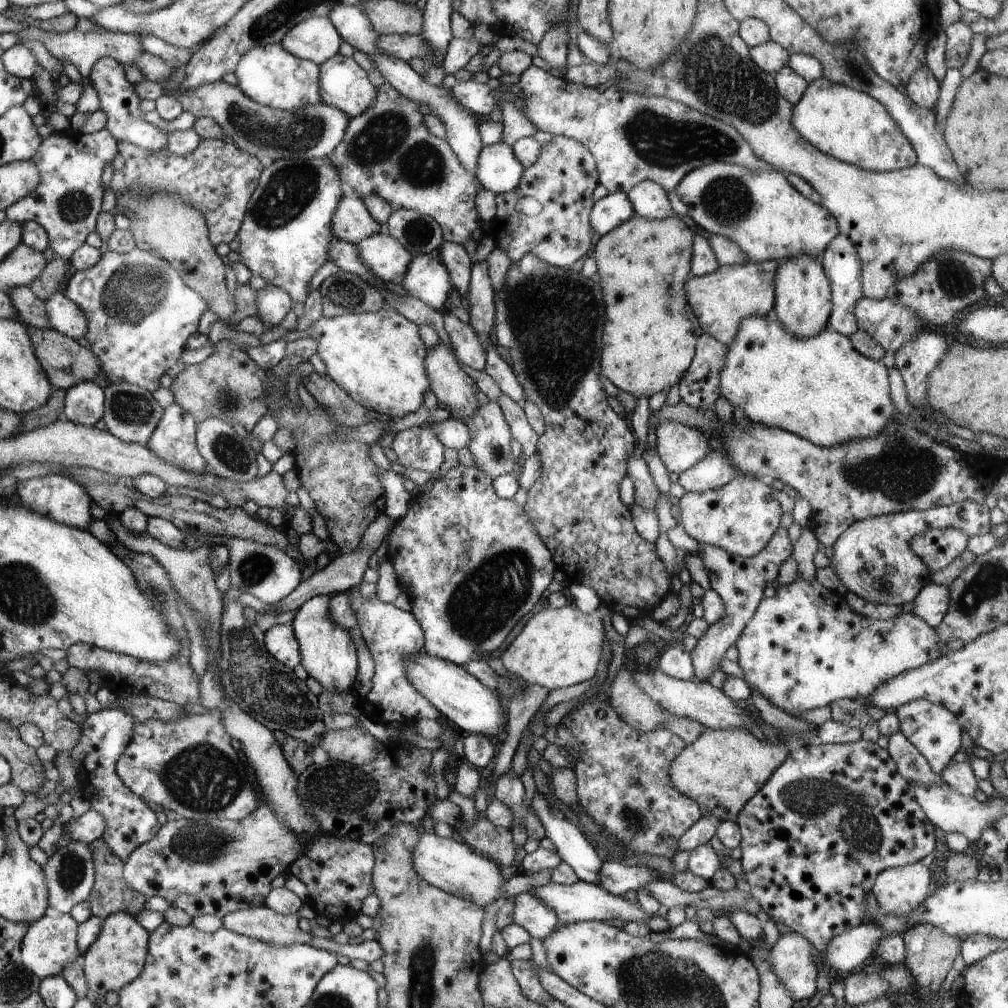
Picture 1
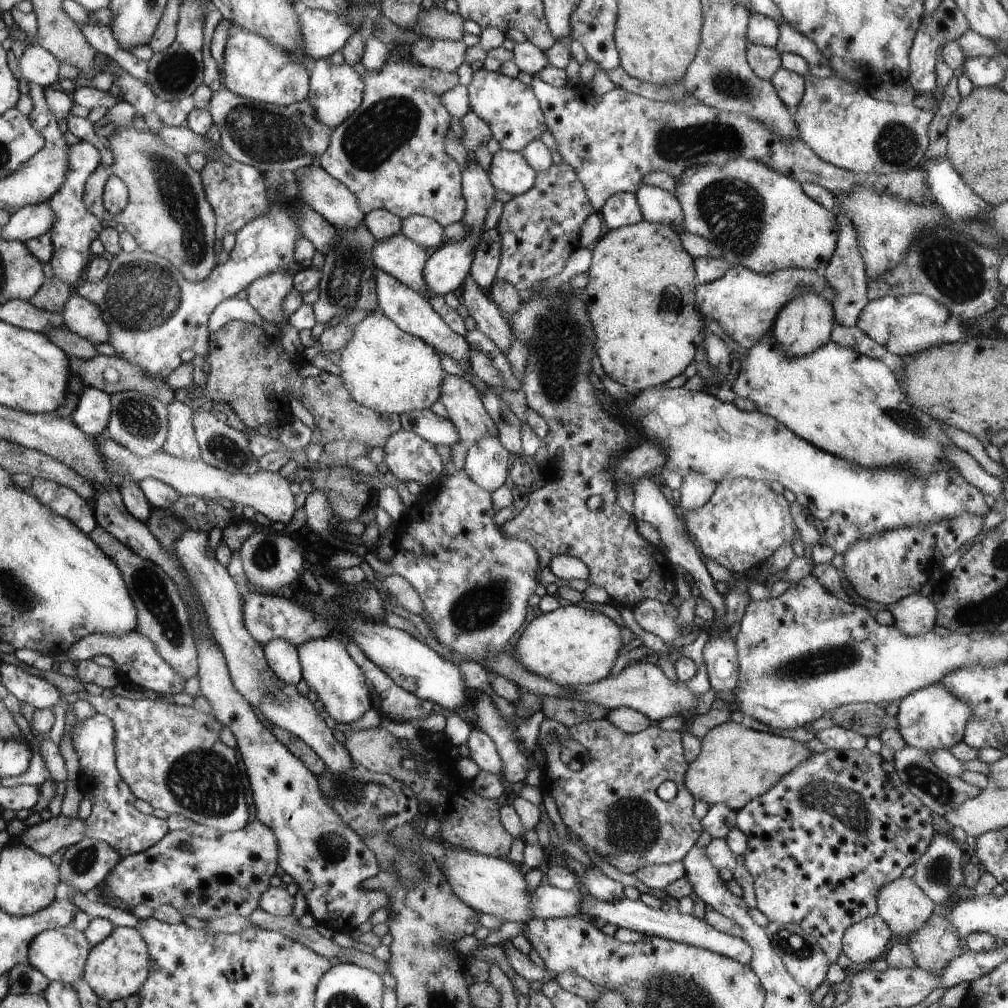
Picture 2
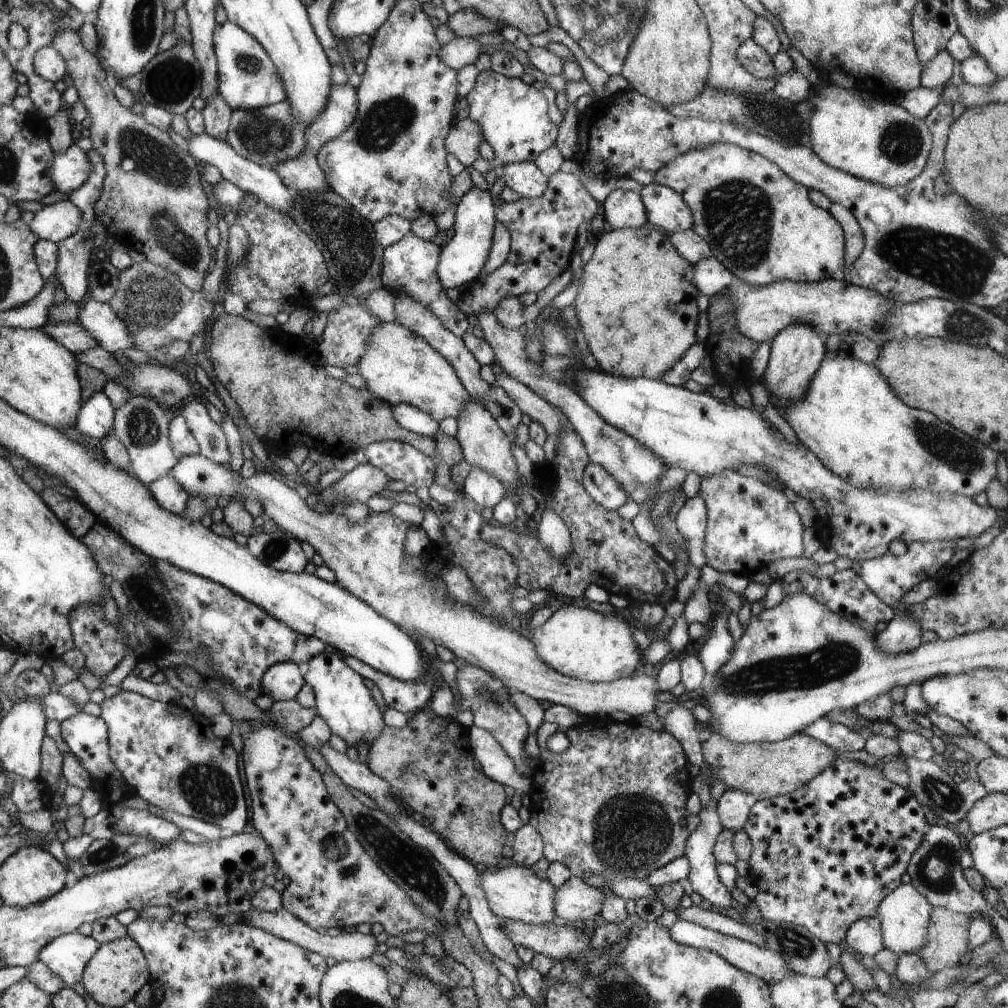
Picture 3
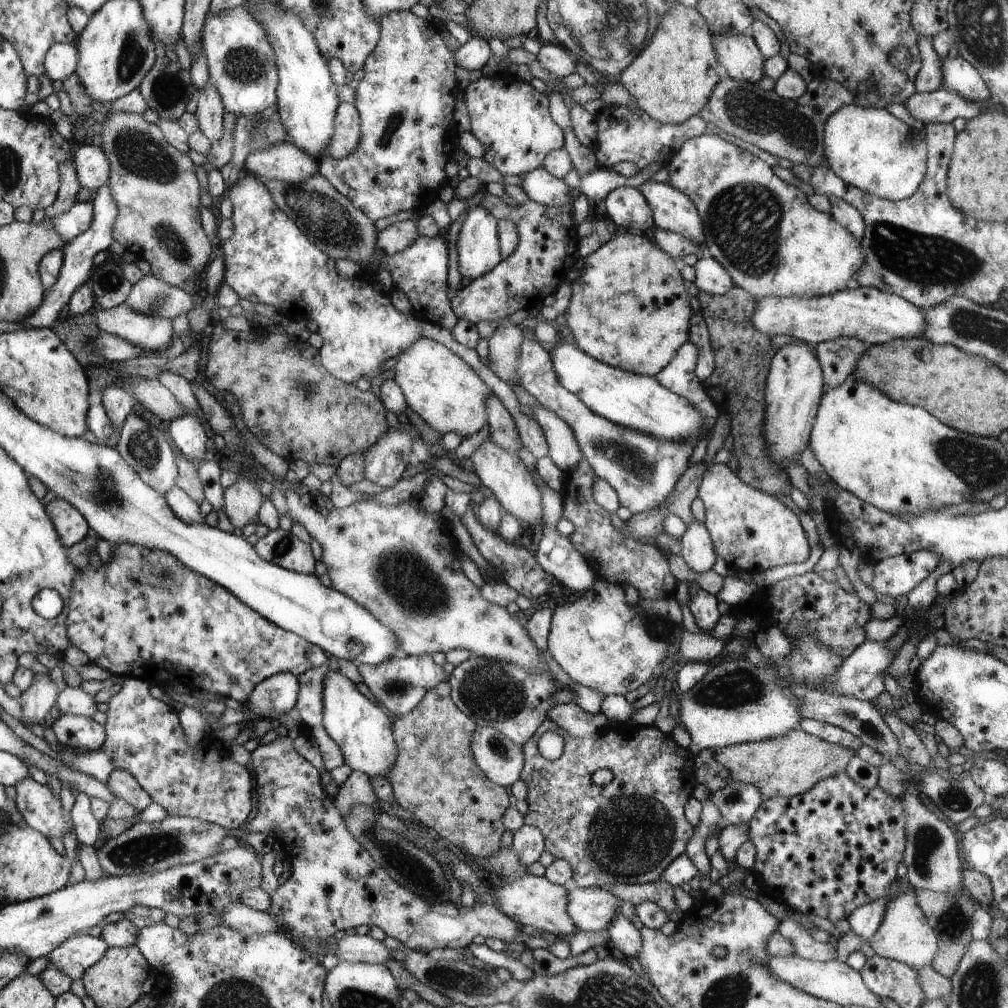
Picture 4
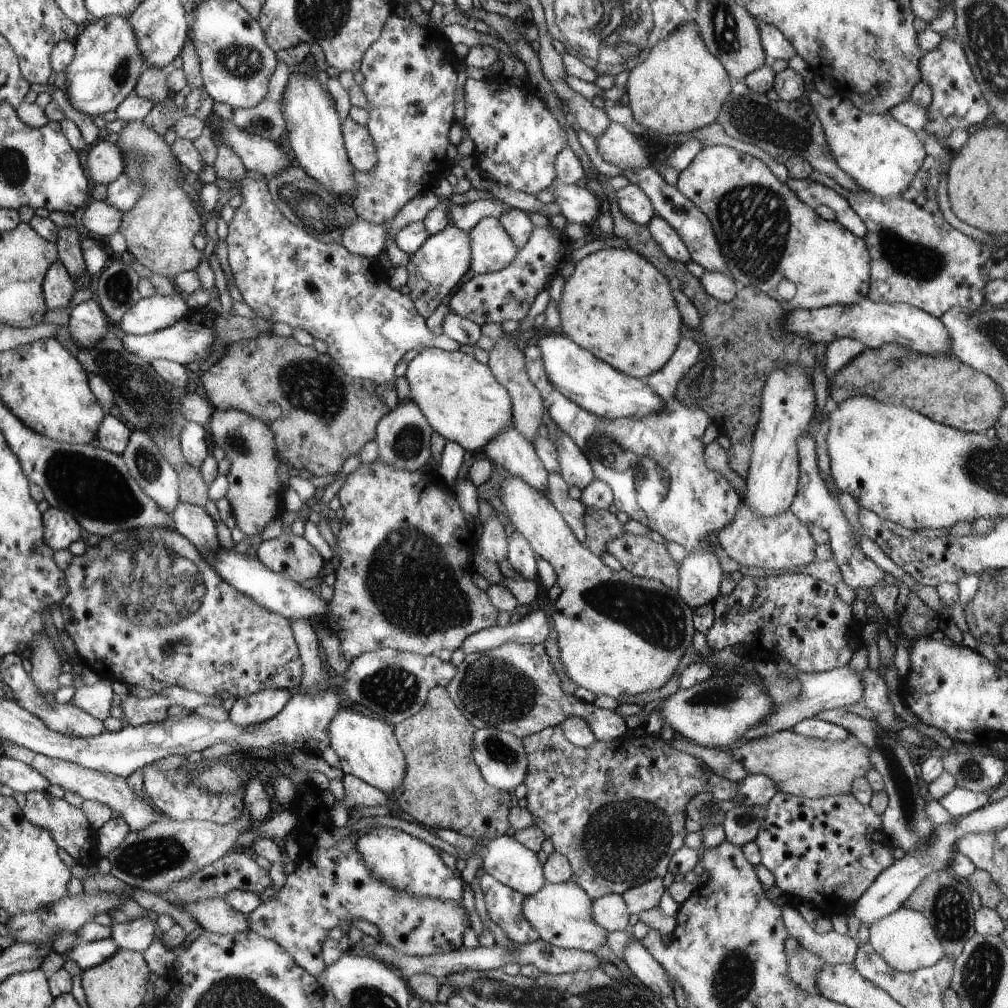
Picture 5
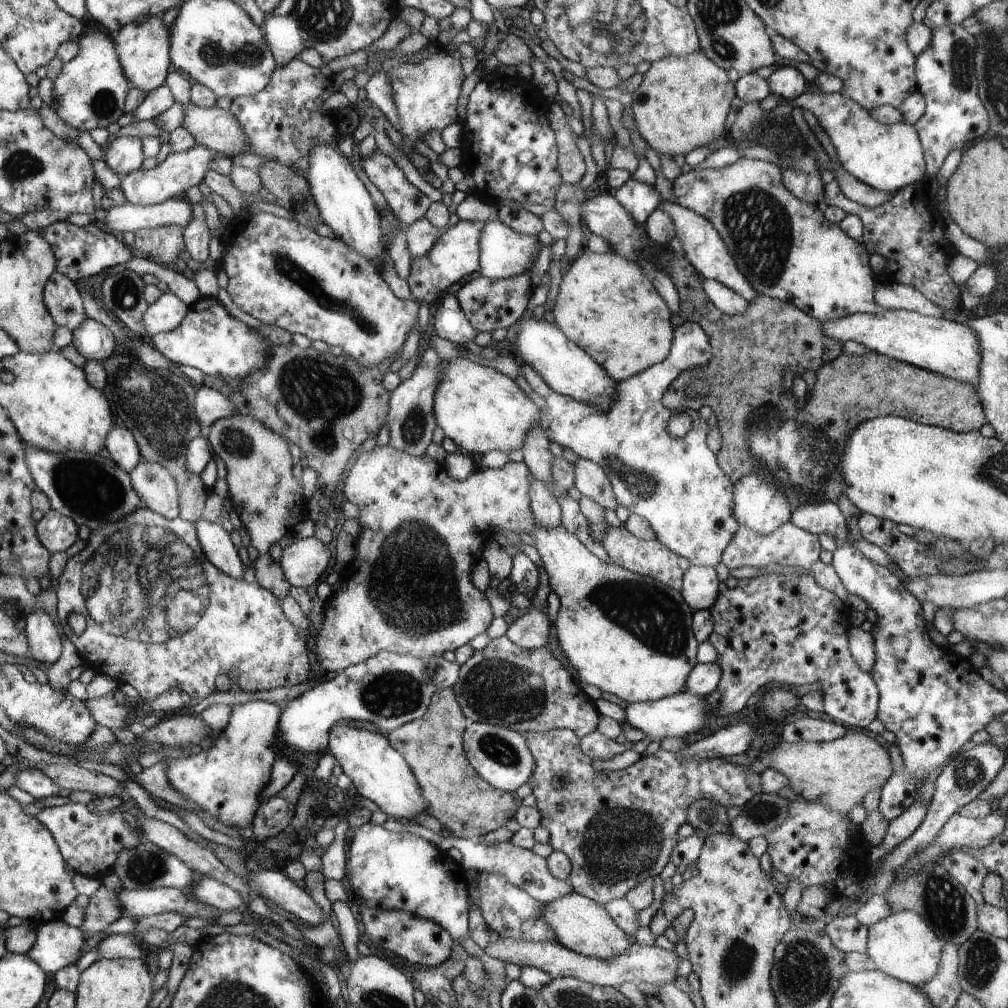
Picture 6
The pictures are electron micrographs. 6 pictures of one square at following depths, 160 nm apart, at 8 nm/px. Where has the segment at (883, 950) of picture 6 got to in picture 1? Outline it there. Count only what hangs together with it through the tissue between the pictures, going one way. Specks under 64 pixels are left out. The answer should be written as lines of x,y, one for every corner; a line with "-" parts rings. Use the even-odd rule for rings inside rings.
920,862
890,867
876,877
871,893
883,911
908,913
924,900
932,881
928,867

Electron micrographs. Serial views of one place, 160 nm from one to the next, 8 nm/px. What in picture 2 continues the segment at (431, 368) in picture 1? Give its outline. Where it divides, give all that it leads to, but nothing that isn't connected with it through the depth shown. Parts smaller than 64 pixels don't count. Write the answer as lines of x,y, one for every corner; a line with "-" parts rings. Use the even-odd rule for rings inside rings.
448,375
446,381
443,382
442,397
439,400
446,407
448,418
456,426
459,431
459,440
464,444
469,446
483,438
499,434
495,419
483,405
478,388
463,378

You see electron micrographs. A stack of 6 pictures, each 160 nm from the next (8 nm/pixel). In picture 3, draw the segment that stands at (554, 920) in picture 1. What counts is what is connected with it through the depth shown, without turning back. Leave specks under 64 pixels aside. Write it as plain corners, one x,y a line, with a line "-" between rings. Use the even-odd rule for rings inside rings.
573,874
555,892
555,915
564,922
592,920
601,912
607,890
589,886

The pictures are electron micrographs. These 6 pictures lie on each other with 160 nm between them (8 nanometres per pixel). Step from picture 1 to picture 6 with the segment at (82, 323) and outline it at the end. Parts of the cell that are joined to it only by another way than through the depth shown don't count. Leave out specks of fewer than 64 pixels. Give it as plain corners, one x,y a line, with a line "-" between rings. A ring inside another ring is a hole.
169,291
164,292
157,302
150,304
144,310
142,316
144,335
142,337
152,337
158,333
175,330
189,312
190,308
178,295

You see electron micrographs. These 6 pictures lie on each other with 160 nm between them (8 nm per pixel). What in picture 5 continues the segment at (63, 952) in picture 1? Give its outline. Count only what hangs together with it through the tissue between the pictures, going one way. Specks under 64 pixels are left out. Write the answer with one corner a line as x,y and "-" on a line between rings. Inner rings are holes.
112,937
99,941
82,943
69,951
69,957
85,971
93,966
102,964
120,950

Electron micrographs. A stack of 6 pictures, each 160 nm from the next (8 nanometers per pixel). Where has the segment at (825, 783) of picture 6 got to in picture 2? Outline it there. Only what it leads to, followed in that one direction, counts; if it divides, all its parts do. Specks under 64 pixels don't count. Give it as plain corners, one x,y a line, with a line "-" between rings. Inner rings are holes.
730,719
701,738
700,754
688,764
684,784
696,800
709,805
724,803
739,811
752,799
768,792
811,754
807,743
771,732
756,731
747,723
736,723

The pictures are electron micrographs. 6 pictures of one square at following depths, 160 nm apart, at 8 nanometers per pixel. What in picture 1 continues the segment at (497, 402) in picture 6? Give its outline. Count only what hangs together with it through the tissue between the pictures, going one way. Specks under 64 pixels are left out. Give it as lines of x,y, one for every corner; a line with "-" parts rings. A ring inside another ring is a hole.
384,306
373,313
344,313
331,319
322,314
309,329
295,333
296,338
304,338
306,335
318,340
317,354
326,365
326,375
332,377
357,403
368,410
401,419
407,414
415,413
431,390
431,379
427,374
429,350
420,334
419,326
392,307

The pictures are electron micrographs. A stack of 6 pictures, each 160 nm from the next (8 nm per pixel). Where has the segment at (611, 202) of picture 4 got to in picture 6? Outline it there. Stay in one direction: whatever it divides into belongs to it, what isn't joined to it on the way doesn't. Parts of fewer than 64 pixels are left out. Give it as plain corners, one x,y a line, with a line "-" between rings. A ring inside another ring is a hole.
630,178
623,186
620,186
614,197
638,222
638,226
642,226
642,230
645,230
648,216
659,207
661,200
661,195
654,185
638,182
634,178

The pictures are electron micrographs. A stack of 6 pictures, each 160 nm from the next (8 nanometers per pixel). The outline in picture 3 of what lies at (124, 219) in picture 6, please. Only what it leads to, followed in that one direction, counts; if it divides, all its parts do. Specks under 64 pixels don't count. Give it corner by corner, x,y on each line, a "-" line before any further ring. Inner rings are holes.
61,201
46,205
34,213
34,219
29,227
40,239
53,243
66,241
81,225
81,210
72,201

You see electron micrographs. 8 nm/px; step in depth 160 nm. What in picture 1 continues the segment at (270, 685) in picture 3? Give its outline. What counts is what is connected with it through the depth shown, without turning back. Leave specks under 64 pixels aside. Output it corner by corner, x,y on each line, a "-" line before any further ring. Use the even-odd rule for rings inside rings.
275,625
262,635
266,650
277,661
292,670
302,663
302,651
299,649
298,637
291,626

